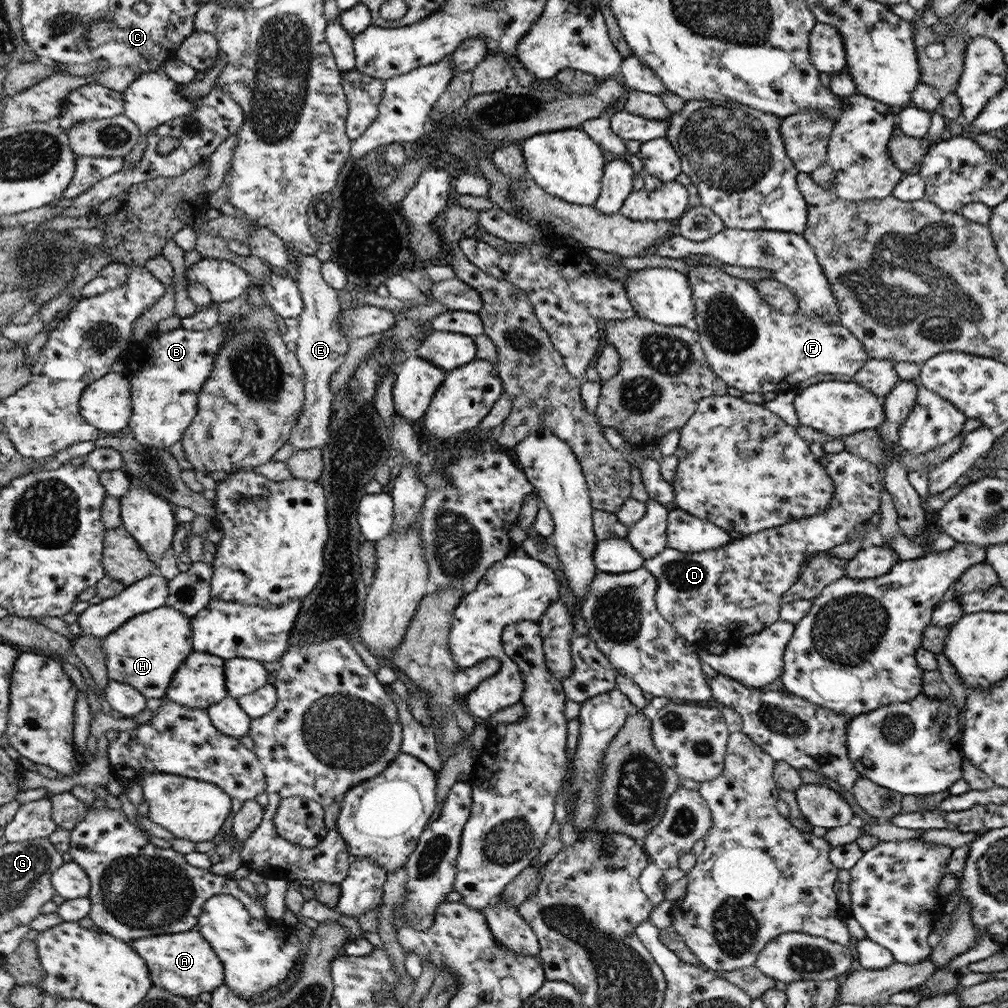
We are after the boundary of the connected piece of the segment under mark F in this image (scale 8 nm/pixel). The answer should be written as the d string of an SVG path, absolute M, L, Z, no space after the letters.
M694 263L689 266L687 270L687 278L689 279L692 289L694 289L694 297L696 302L696 326L699 331L699 341L704 351L708 366L729 386L745 392L790 392L795 390L796 387L804 380L816 376L816 374L844 374L844 376L854 376L869 359L868 353L863 347L863 344L854 336L845 326L841 323L829 323L822 317L802 317L802 316L791 316L783 315L778 309L770 306L764 299L763 296L756 290L755 284L749 279L739 279L731 274L728 274L724 269L720 267L704 264Z

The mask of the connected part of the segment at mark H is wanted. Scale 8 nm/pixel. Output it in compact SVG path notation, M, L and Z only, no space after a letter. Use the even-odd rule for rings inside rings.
M166 604L137 614L101 640L109 680L127 683L147 698L162 699L172 684L176 670L194 650L192 636L191 619L183 611L174 610Z

